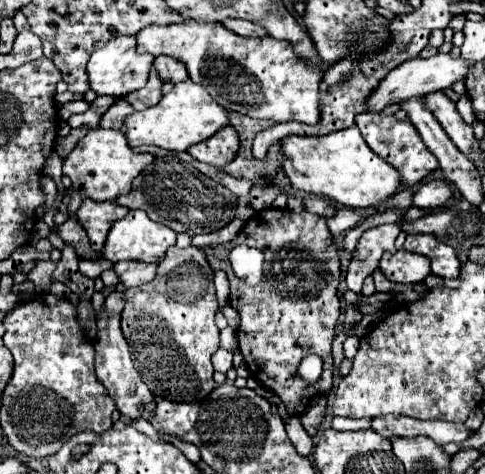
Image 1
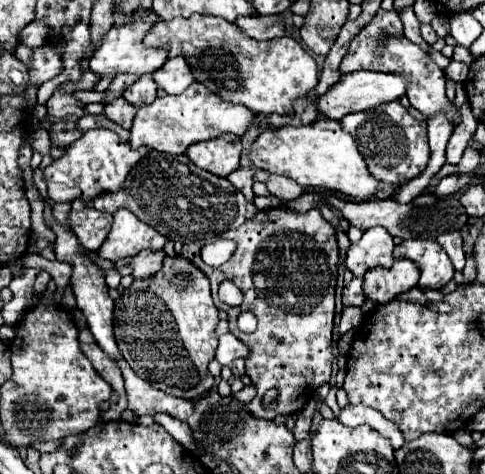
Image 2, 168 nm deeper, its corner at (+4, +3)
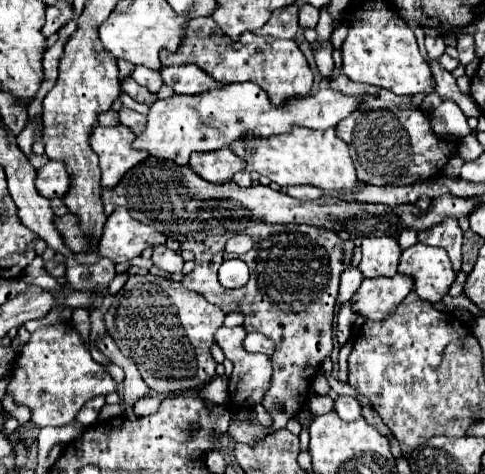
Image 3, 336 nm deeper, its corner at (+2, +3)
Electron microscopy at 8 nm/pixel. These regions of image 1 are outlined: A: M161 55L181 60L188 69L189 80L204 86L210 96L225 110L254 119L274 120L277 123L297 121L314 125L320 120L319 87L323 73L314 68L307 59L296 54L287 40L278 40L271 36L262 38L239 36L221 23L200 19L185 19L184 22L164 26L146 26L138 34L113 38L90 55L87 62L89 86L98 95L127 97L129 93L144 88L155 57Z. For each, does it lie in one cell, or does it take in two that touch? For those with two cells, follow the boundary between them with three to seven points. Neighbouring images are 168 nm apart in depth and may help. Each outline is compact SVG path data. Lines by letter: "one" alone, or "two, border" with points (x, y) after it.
A: two, border (135, 35), (136, 49), (140, 53), (146, 52), (155, 56)

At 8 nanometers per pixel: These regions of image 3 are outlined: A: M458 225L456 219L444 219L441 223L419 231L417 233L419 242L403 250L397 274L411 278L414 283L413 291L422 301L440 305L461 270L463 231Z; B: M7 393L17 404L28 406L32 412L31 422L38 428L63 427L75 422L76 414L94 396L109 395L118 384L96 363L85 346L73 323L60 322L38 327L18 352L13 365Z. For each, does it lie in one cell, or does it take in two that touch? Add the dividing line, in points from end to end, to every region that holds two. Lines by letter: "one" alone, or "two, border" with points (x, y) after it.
A: two, border (419, 242), (440, 246), (444, 249), (447, 252), (450, 265), (456, 274)
B: one

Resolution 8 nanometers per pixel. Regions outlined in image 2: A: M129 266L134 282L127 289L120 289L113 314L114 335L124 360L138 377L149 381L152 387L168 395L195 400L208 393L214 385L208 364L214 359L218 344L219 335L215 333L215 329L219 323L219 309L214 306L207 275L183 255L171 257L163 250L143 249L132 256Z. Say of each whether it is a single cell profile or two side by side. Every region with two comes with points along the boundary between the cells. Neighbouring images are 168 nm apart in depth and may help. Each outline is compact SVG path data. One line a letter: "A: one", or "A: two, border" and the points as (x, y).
A: two, border (165, 254), (161, 266), (155, 273), (148, 278), (134, 280)

